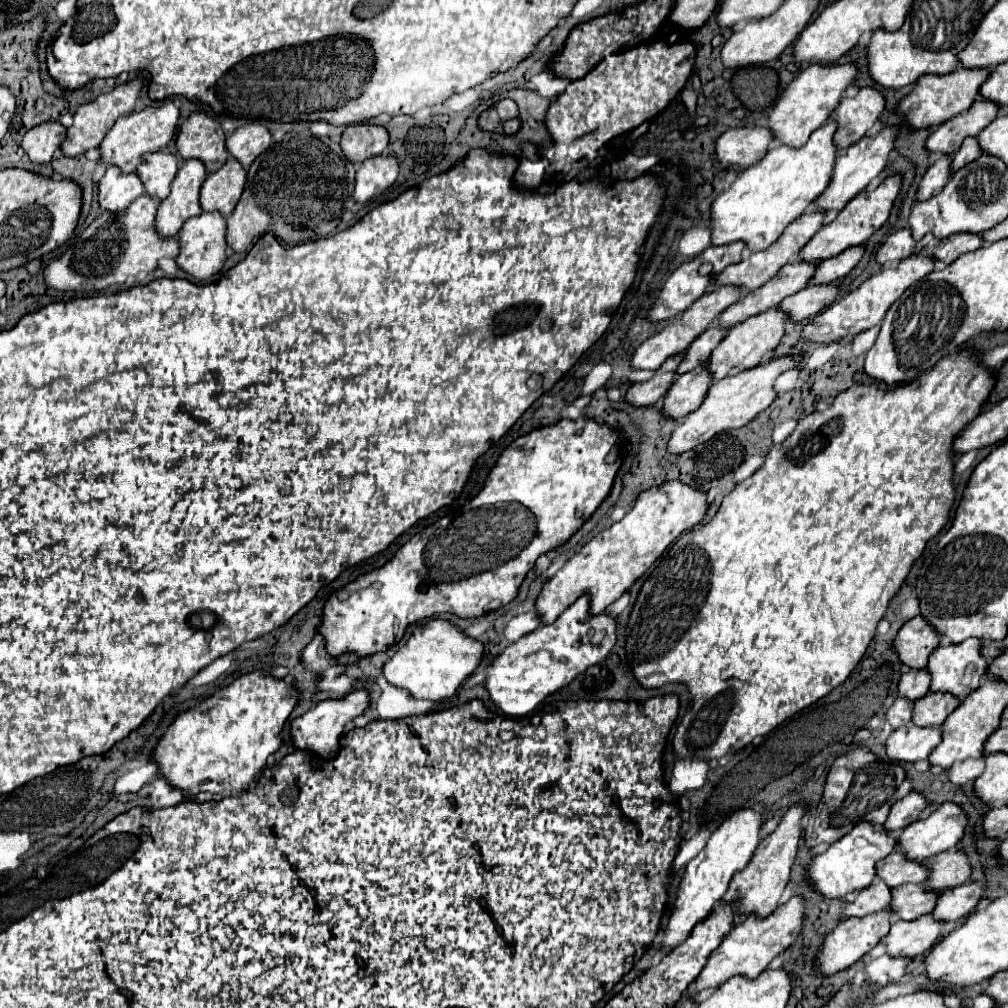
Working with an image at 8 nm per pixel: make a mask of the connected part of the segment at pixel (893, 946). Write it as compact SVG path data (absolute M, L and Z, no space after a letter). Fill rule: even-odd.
M930 915L916 921L894 921L890 933L880 939L880 943L886 947L886 953L890 957L914 959L932 949L932 945L936 945L942 927L944 925L934 921Z

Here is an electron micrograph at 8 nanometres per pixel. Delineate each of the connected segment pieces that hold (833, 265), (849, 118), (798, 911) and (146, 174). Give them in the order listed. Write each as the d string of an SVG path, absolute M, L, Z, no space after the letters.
M860 245L860 247L852 247L852 249L848 249L848 251L842 251L838 257L832 257L832 259L826 259L824 263L820 263L818 265L818 269L816 269L816 275L812 275L812 281L808 281L808 285L810 283L814 283L814 285L824 285L824 283L834 283L834 281L840 281L842 277L846 277L856 265L858 265L858 261L862 259L862 255L864 255L864 247Z
M870 87L860 89L852 99L842 99L838 103L838 109L834 109L834 113L832 113L832 119L838 125L834 145L838 149L844 149L844 147L850 147L852 143L858 143L868 133L868 129L878 121L882 111L884 111L884 97L876 89L870 89Z
M792 897L790 901L786 901L782 907L778 907L772 915L768 915L766 919L756 919L756 917L748 917L746 921L738 923L722 941L722 945L718 949L712 951L712 955L708 957L700 977L688 987L686 995L690 999L696 999L698 993L706 991L706 989L714 989L720 987L722 983L726 983L728 979L740 975L746 979L756 979L766 965L784 949L790 947L790 943L798 937L800 927L804 921L804 901L800 897Z
M168 151L146 153L136 167L136 175L140 177L146 193L154 199L166 199L170 195L170 183L174 181L178 171L176 155Z

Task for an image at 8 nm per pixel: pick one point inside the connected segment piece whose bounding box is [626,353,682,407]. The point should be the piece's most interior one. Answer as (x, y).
(644, 394)

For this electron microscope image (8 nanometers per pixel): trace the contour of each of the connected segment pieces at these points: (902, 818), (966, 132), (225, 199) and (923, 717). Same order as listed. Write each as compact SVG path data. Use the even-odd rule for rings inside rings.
M910 791L904 799L896 801L896 803L890 807L890 813L888 813L888 817L886 817L884 829L888 829L888 833L900 831L900 829L904 829L906 825L914 823L924 809L928 809L928 803L926 803L924 795L918 793L918 791Z
M976 99L970 109L962 111L960 115L944 121L940 127L936 127L928 139L926 149L930 153L954 153L966 137L976 137L984 125L992 123L992 119L998 115L998 107L990 101Z
M228 159L218 171L210 173L200 189L200 207L218 211L224 219L236 207L246 183L246 171L236 159Z
M928 693L914 703L912 723L920 727L940 727L958 705L960 701L950 693Z

